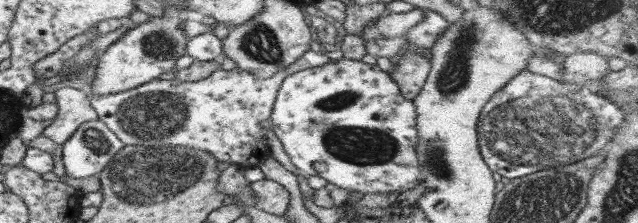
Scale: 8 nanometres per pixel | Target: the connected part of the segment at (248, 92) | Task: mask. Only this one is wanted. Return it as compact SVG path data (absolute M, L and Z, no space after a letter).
M315 46L313 49L307 50L296 62L293 62L290 66L287 66L282 70L277 70L277 73L274 73L271 77L265 79L258 78L256 75L253 75L253 73L239 69L237 67L228 71L223 70L223 68L219 68L213 73L210 73L209 77L202 79L202 81L183 82L175 78L172 80L161 80L159 78L155 78L154 80L149 81L147 84L135 87L134 89L129 89L127 91L111 95L91 96L90 104L91 107L98 113L98 119L104 121L106 126L114 132L114 134L124 143L125 146L131 144L147 148L167 147L200 149L201 151L210 153L219 163L232 163L239 167L249 168L261 164L263 161L265 161L265 158L269 156L269 146L267 145L267 137L262 130L262 121L270 119L274 101L276 100L277 93L279 92L284 79L292 73L312 67L317 67L318 65L326 64L329 61L331 61L331 59L325 56L325 51L320 50L317 46Z

